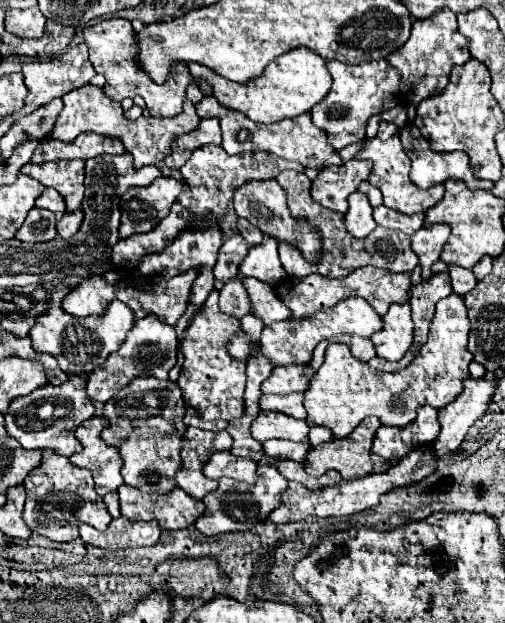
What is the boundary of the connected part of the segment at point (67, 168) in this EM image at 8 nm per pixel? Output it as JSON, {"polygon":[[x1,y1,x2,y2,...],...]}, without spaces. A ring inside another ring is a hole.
{"polygon":[[83,160,25,164,23,172,37,178,43,186,55,188,67,202,67,212,81,208,83,192]]}

